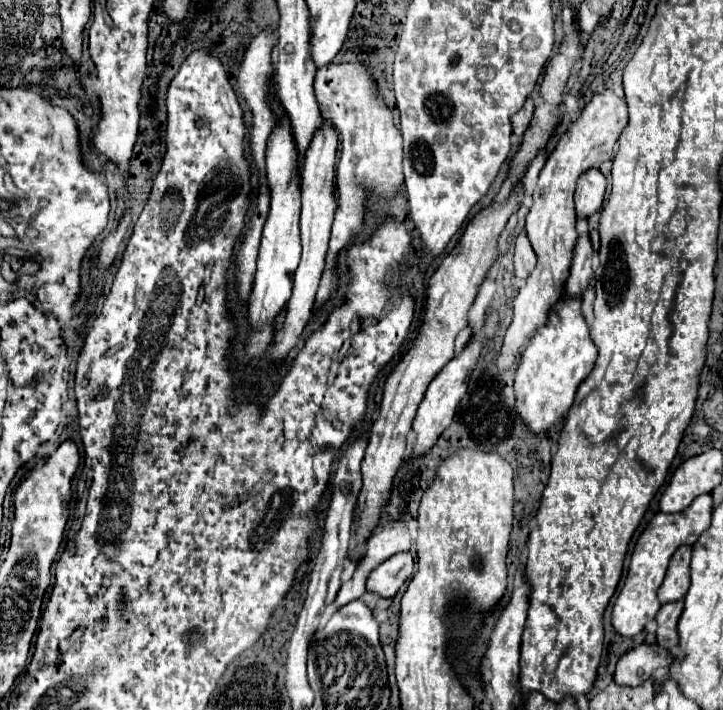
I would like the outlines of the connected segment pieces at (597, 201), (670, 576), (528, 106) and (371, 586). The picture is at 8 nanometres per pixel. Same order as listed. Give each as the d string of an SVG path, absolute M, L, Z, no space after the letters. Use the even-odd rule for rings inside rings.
M597 167L587 169L587 173L579 177L577 189L575 189L577 217L591 217L597 209L601 209L605 189L607 189L605 175Z
M679 547L675 551L671 563L669 563L665 581L663 581L663 585L659 587L659 593L657 593L661 605L679 601L687 595L687 589L689 589L689 583L691 583L689 563L691 563L691 547Z
M529 97L529 99L525 101L525 105L511 117L513 133L515 133L517 137L521 137L521 135L527 131L529 121L531 121L531 117L533 117L533 109L535 109L535 103L533 103L533 99Z
M409 551L391 555L379 567L375 567L367 577L367 591L377 593L383 599L395 597L401 585L413 573L413 557Z

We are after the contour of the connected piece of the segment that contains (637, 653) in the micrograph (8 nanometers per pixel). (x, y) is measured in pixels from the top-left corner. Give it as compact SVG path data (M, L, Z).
M641 643L621 655L613 679L619 685L629 685L629 687L641 685L643 681L647 681L653 675L655 669L669 667L671 659L673 659L673 655L663 653L657 643L653 643L653 645Z

